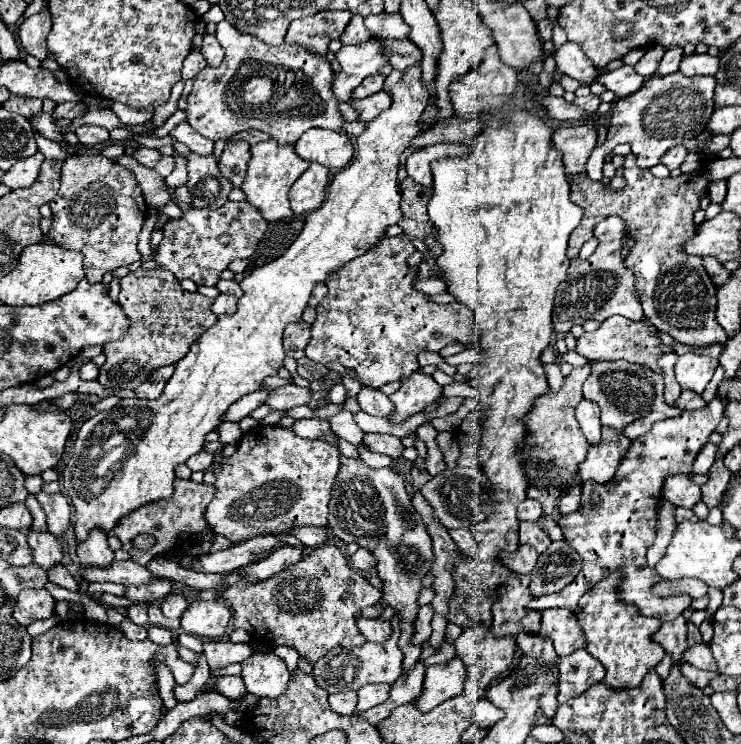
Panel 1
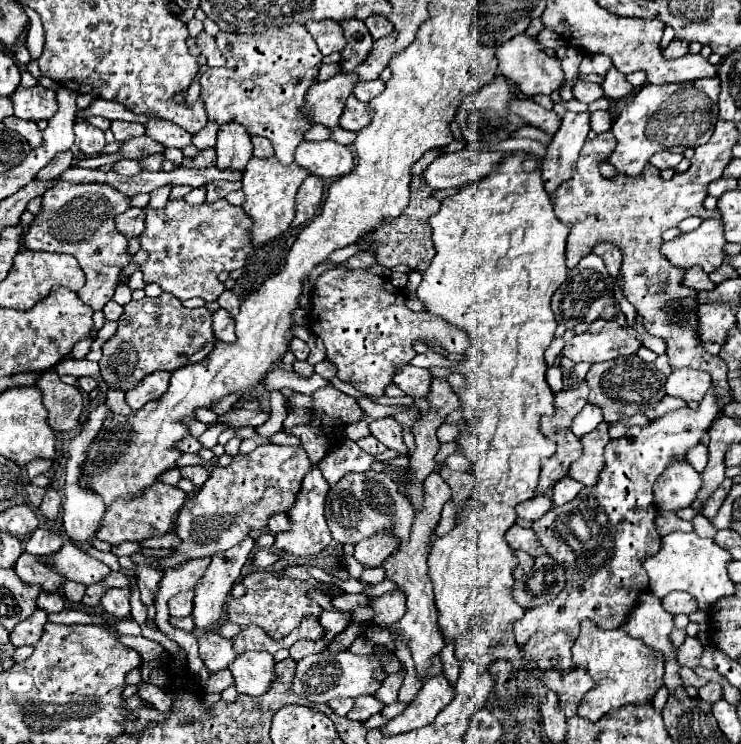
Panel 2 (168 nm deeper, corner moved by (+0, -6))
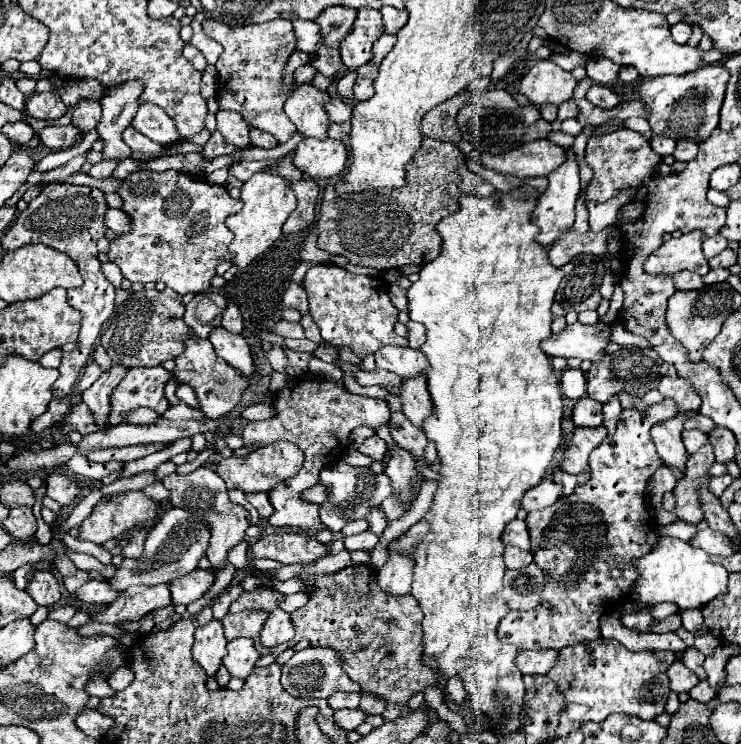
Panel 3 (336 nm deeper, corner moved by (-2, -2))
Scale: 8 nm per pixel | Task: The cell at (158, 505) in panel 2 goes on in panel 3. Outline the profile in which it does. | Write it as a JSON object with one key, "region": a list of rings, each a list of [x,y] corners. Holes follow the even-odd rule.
{"region":[[[136,490],[136,492],[122,492],[122,494],[112,494],[112,496],[106,496],[100,504],[94,506],[92,514],[82,522],[82,532],[78,538],[82,540],[90,540],[90,542],[96,542],[96,544],[104,544],[112,538],[118,538],[122,536],[124,532],[128,530],[134,530],[134,528],[144,528],[144,526],[152,526],[156,524],[156,520],[160,518],[162,514],[162,504],[148,498],[144,492]]]}

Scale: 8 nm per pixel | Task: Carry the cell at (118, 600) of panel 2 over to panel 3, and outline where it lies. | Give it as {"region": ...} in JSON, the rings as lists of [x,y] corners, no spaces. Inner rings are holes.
{"region":[[[102,580],[102,582],[86,582],[84,586],[80,586],[74,592],[74,598],[82,600],[82,602],[94,602],[94,604],[112,604],[122,592],[120,590],[112,590],[112,586]]]}

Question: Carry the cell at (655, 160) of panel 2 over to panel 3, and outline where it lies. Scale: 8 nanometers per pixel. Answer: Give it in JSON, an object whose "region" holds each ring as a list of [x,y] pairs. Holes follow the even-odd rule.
{"region":[[[654,136],[650,140],[650,144],[652,144],[652,150],[658,156],[672,156],[674,150],[676,150],[676,142],[672,138],[658,138],[658,136]]]}

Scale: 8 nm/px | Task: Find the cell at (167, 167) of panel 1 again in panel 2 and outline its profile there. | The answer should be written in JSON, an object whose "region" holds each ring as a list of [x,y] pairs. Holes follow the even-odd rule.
{"region":[[[148,154],[148,156],[142,156],[142,158],[138,158],[138,162],[140,162],[142,170],[152,170],[152,172],[160,170],[160,166],[162,166],[162,160],[164,160],[164,156],[162,156],[162,154]]]}

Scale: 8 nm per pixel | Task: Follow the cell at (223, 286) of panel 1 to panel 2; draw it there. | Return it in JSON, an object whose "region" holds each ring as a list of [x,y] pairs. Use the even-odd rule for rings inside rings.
{"region":[[[226,290],[226,292],[220,294],[218,304],[220,304],[220,308],[224,308],[224,310],[230,314],[230,318],[236,318],[236,314],[240,312],[240,300],[238,300],[236,294],[230,292],[230,290]]]}

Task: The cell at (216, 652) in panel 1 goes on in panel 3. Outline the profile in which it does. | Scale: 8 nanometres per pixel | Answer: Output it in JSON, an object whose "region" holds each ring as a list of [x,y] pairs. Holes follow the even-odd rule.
{"region":[[[218,620],[208,622],[206,626],[198,626],[194,632],[194,646],[192,654],[196,662],[204,668],[204,672],[212,678],[216,676],[216,670],[222,666],[222,658],[226,654],[226,638],[224,638],[224,628]]]}

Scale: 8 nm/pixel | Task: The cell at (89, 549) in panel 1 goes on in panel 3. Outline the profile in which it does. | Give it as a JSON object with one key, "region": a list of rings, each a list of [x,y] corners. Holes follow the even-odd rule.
{"region":[[[114,364],[108,372],[104,372],[92,388],[88,388],[84,394],[82,394],[82,400],[84,404],[92,410],[92,416],[96,418],[96,422],[104,422],[104,418],[108,418],[108,402],[110,402],[110,394],[112,390],[120,384],[120,380],[126,376],[126,368],[120,366],[120,364]]]}

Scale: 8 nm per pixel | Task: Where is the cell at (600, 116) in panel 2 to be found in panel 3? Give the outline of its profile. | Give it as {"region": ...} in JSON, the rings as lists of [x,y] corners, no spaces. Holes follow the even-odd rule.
{"region":[[[628,118],[628,120],[624,120],[622,124],[624,124],[624,128],[632,128],[632,130],[636,130],[636,132],[644,134],[644,138],[646,138],[646,140],[650,140],[650,132],[648,132],[648,122],[646,122],[644,118]]]}

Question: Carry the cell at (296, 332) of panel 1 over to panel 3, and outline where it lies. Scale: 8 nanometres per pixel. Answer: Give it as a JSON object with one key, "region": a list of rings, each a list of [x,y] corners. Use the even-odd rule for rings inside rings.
{"region":[[[302,338],[302,340],[286,340],[286,346],[290,350],[296,350],[296,352],[314,352],[318,344],[310,342],[308,338]]]}

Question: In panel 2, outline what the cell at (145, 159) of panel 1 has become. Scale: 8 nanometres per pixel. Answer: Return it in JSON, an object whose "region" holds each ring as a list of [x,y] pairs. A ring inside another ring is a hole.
{"region":[[[120,160],[120,162],[116,162],[116,164],[112,166],[112,170],[118,172],[118,174],[122,174],[122,176],[134,176],[134,174],[142,172],[136,160]]]}

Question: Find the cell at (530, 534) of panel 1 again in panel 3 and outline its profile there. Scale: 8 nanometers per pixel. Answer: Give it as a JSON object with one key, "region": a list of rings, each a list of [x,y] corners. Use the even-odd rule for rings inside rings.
{"region":[[[512,520],[502,532],[502,542],[506,546],[516,546],[520,550],[530,552],[530,534],[528,534],[526,522],[524,520]]]}

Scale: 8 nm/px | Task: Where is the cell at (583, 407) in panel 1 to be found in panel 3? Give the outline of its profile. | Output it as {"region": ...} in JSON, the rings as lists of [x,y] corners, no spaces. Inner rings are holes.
{"region":[[[582,396],[572,410],[572,418],[576,426],[596,428],[602,424],[602,404],[588,396]]]}

